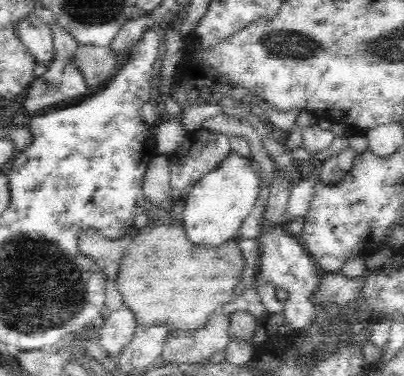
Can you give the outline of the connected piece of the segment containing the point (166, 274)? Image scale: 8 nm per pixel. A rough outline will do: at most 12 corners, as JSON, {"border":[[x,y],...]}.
{"border":[[139,233],[115,287],[138,329],[196,330],[233,298],[237,240]]}

